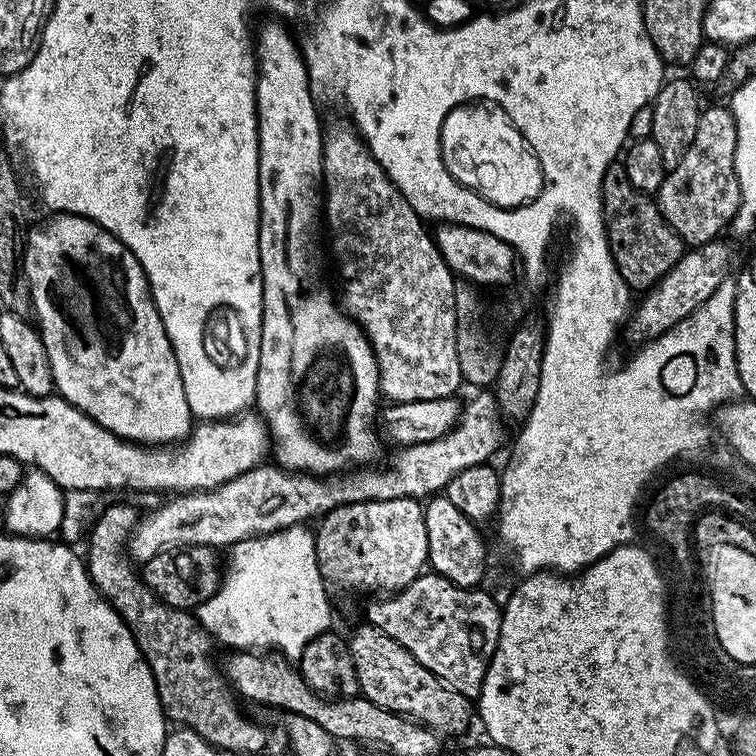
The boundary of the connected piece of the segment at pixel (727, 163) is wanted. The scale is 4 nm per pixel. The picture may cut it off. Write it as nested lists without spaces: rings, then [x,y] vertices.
[[[728,106],[705,107],[698,118],[698,130],[690,150],[682,154],[682,162],[665,175],[654,199],[664,220],[684,241],[685,245],[708,244],[727,229],[740,206],[739,184],[734,168],[735,118]]]

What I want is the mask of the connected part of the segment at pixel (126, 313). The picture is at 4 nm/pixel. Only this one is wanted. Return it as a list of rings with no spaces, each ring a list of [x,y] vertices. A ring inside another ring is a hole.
[[[67,214],[49,215],[45,224],[40,224],[27,233],[24,246],[23,275],[30,282],[30,294],[34,302],[34,318],[38,323],[40,337],[46,346],[46,354],[50,358],[50,370],[54,374],[56,383],[55,391],[63,396],[78,410],[82,410],[98,426],[110,430],[114,435],[121,436],[124,440],[131,440],[145,446],[172,446],[183,441],[194,427],[194,417],[190,406],[186,402],[186,390],[182,382],[182,374],[178,366],[178,358],[172,349],[170,338],[166,334],[166,326],[162,326],[162,318],[152,300],[152,291],[148,285],[148,275],[142,270],[138,258],[114,234],[107,232],[85,216],[69,216]]]

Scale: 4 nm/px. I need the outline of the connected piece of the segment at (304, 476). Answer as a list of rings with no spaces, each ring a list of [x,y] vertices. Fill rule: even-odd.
[[[491,391],[477,392],[480,393],[469,404],[463,405],[460,421],[451,432],[434,442],[403,445],[385,468],[360,466],[322,477],[307,472],[290,472],[275,463],[265,462],[217,488],[173,495],[165,499],[168,501],[161,508],[154,509],[145,520],[143,517],[137,523],[128,541],[131,559],[143,562],[169,548],[223,550],[295,524],[307,525],[343,504],[407,496],[431,498],[443,493],[454,474],[470,466],[489,463],[500,448],[500,435],[504,432],[505,423],[500,406]]]

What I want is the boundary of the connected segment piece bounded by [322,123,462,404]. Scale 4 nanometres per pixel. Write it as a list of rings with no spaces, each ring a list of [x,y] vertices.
[[[347,123],[336,124],[332,129],[324,132],[324,182],[322,192],[326,199],[322,204],[322,212],[326,217],[326,228],[333,232],[336,237],[332,240],[332,252],[336,255],[336,264],[340,267],[340,280],[344,283],[344,293],[338,296],[343,311],[347,312],[359,328],[364,331],[369,342],[372,344],[372,351],[376,353],[378,370],[380,371],[380,391],[383,399],[388,402],[401,404],[402,402],[422,402],[430,398],[446,398],[456,396],[459,393],[462,377],[460,374],[460,359],[458,358],[458,313],[456,310],[456,285],[457,277],[448,268],[448,263],[442,258],[442,254],[436,248],[436,242],[431,231],[427,232],[425,221],[406,202],[406,198],[390,182],[390,178],[378,166],[378,162],[370,154],[363,136],[356,131],[355,127]]]

